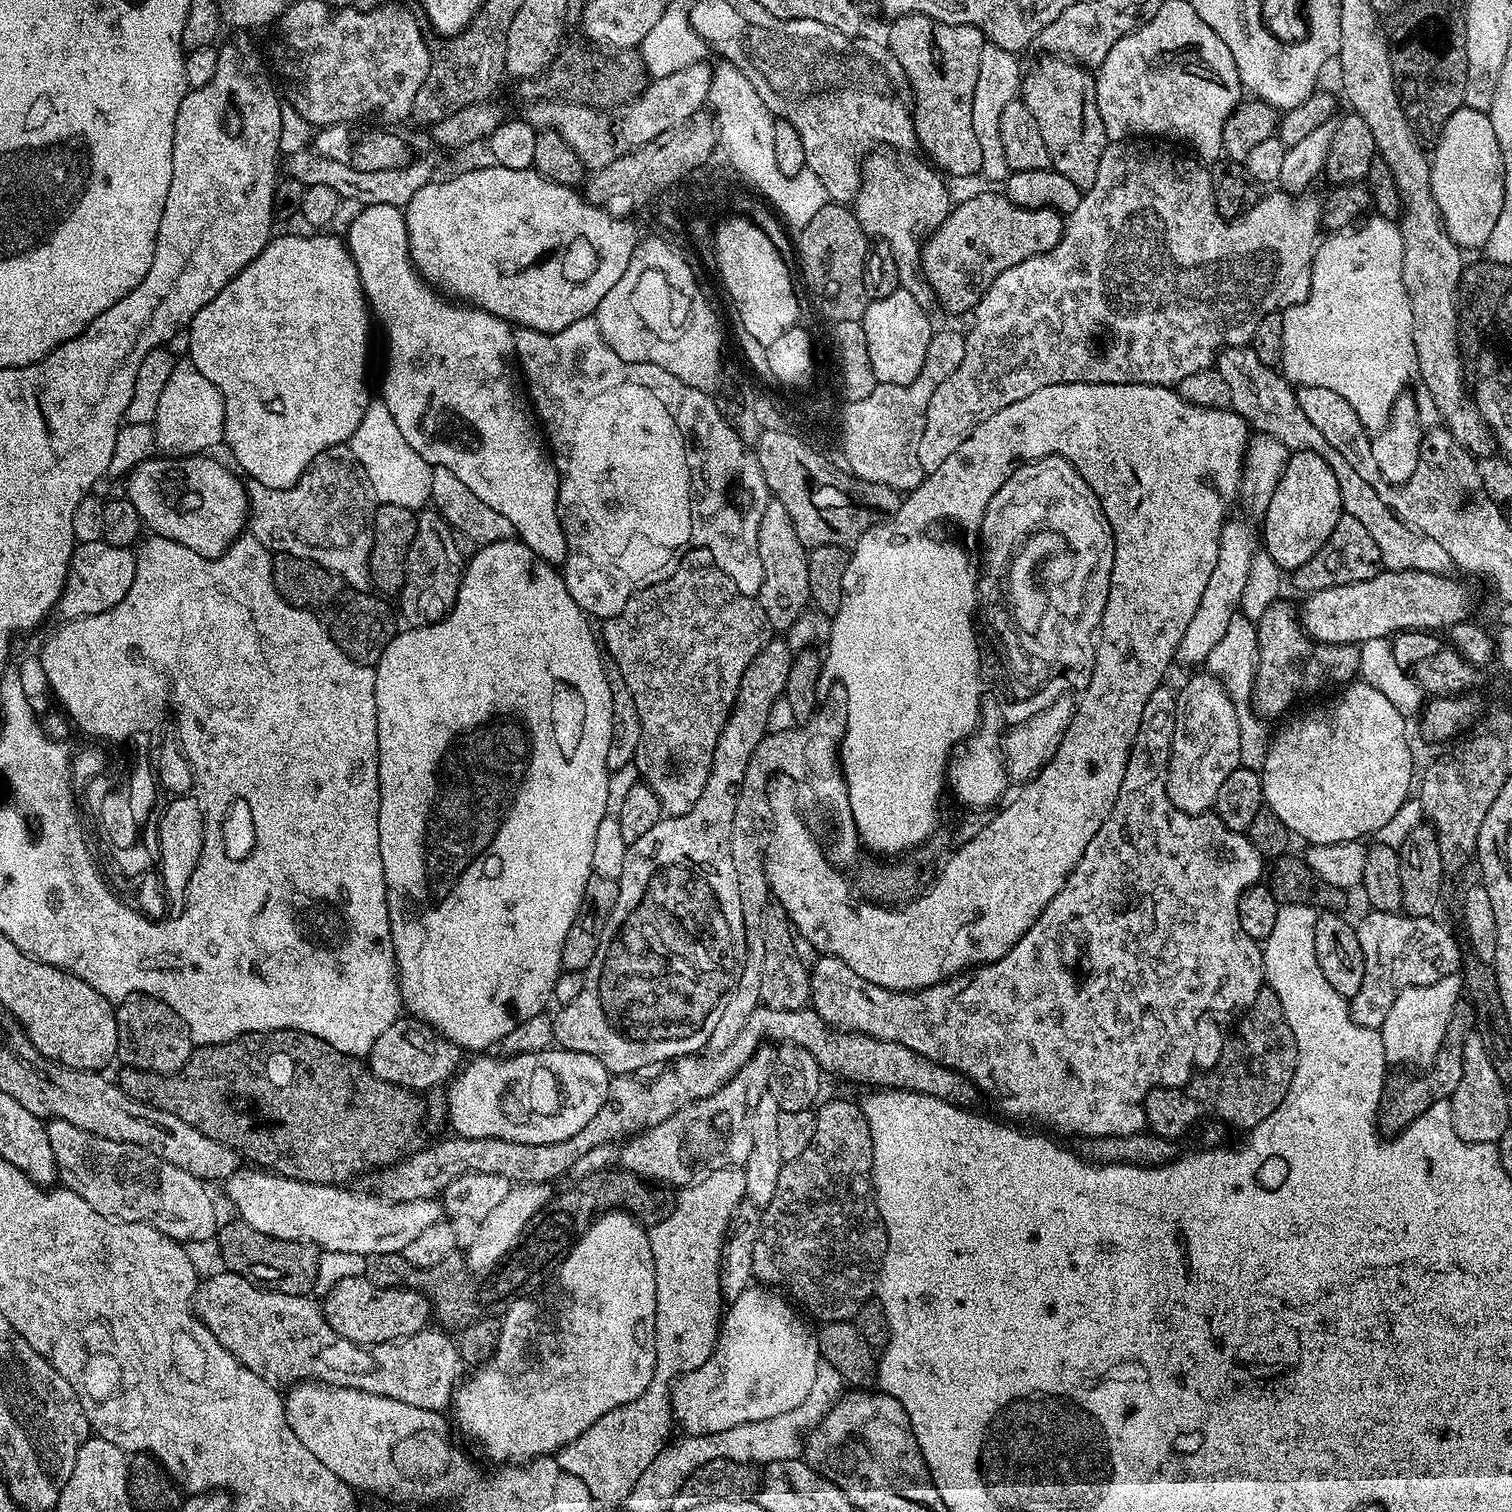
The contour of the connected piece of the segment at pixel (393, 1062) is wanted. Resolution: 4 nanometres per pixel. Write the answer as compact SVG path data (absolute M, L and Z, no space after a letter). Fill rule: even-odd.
M401 1018L382 1030L372 1051L367 1053L366 1063L375 1076L382 1078L382 1082L421 1090L420 1088L434 1088L443 1080L443 1084L451 1081L461 1067L460 1056L461 1048L428 1024L415 1018Z

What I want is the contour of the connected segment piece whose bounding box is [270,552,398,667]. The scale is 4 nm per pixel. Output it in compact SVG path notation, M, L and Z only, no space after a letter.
M275 553L270 560L270 571L274 578L274 586L286 604L314 609L316 616L320 616L320 620L324 620L324 624L332 628L332 636L336 636L336 640L340 640L340 644L344 644L344 648L348 648L348 652L352 652L356 660L364 660L366 667L375 667L398 631L397 617L394 612L392 617L387 599L371 591L360 592L340 576L335 576L322 566L298 558L294 554Z

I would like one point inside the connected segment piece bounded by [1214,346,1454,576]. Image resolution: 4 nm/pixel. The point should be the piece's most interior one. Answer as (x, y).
(1263, 397)

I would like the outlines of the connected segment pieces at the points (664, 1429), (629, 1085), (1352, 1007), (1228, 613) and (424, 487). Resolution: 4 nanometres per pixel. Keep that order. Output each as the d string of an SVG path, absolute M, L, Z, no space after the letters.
M740 1166L703 1173L702 1178L697 1178L691 1184L679 1189L674 1210L670 1210L670 1218L662 1218L662 1222L651 1225L647 1229L650 1254L654 1254L654 1274L656 1275L656 1333L654 1334L656 1365L654 1366L654 1378L650 1382L650 1386L646 1386L646 1390L642 1390L642 1394L638 1398L634 1398L634 1402L624 1404L621 1408L610 1410L605 1416L598 1418L598 1422L594 1422L594 1426L590 1426L590 1430L586 1430L578 1438L574 1438L574 1442L570 1442L565 1448L555 1453L554 1456L562 1470L581 1480L590 1490L592 1497L605 1506L616 1504L619 1500L620 1503L627 1501L631 1487L641 1477L642 1470L645 1470L646 1466L657 1457L658 1452L668 1443L673 1435L672 1428L674 1429L674 1421L672 1419L672 1385L675 1384L676 1379L680 1376L685 1376L690 1370L698 1370L698 1366L702 1366L702 1362L706 1362L710 1358L710 1354L716 1345L716 1339L720 1336L720 1325L722 1323L722 1311L720 1312L720 1304L722 1305L722 1297L720 1295L720 1251L722 1250L724 1235L732 1221L732 1216L745 1199L746 1183L743 1174L744 1169Z
M761 1006L754 1010L754 1014L750 1014L746 1026L742 1026L742 1034L738 1034L738 1038L734 1038L734 1042L730 1046L726 1046L726 1050L715 1054L679 1056L677 1060L669 1060L659 1070L645 1076L640 1074L613 1075L609 1082L609 1093L606 1094L602 1108L573 1137L565 1138L560 1142L527 1145L526 1142L504 1141L502 1138L470 1138L456 1134L452 1136L453 1140L440 1140L433 1148L422 1149L423 1147L421 1147L405 1156L400 1163L379 1169L371 1177L371 1179L373 1178L371 1191L381 1200L389 1200L392 1204L394 1202L431 1200L439 1197L444 1188L450 1186L450 1182L454 1182L454 1178L462 1178L462 1174L467 1172L498 1174L516 1184L549 1185L553 1182L552 1180L558 1179L559 1176L565 1175L567 1177L572 1171L574 1162L578 1162L578 1158L582 1158L582 1154L594 1150L594 1146L612 1144L616 1142L619 1136L625 1135L624 1137L627 1137L629 1134L639 1133L645 1128L653 1128L658 1122L666 1122L666 1118L678 1114L678 1110L682 1110L692 1101L701 1100L710 1094L714 1094L722 1084L725 1084L730 1078L734 1078L734 1074L738 1074L738 1070L742 1070L742 1066L765 1042L772 1042L768 1040L776 1040L775 1042L780 1044L802 1046L806 1050L810 1050L810 1054L814 1054L818 1066L825 1073L834 1072L838 1076L849 1076L850 1079L857 1080L860 1084L872 1084L868 1086L875 1086L880 1090L919 1092L921 1096L936 1096L947 1104L959 1104L961 1106L972 1106L976 1096L978 1097L976 1085L967 1076L963 1076L961 1072L955 1072L952 1068L944 1068L933 1060L927 1060L926 1057L919 1056L914 1050L910 1050L898 1042L879 1040L861 1032L845 1032L831 1028L819 1014L812 1011L811 1007L799 1008L798 1010L774 1010Z
M1368 910L1356 924L1358 946L1362 946L1362 987L1350 998L1348 1009L1358 1022L1379 1030L1394 1006L1394 998L1410 986L1430 986L1447 976L1457 975L1462 964L1460 944L1432 916L1410 916L1400 912Z
M1229 518L1225 520L1222 534L1218 538L1218 562L1214 562L1214 570L1210 573L1210 582L1206 582L1206 590L1202 594L1202 602L1198 602L1198 610L1190 626L1186 626L1186 634L1182 634L1182 642L1178 642L1175 663L1185 664L1192 668L1195 664L1207 665L1210 650L1218 646L1222 634L1226 634L1226 626L1237 615L1242 602L1242 590L1246 580L1250 578L1250 562L1258 551L1258 534L1244 520Z
M369 399L366 414L362 414L362 422L358 422L358 430L354 430L350 446L354 450L354 458L362 462L362 470L366 472L366 478L370 478L370 486L379 503L420 510L431 501L433 465L410 450L398 426L394 426L394 418L390 418L390 410L386 410L383 399Z

